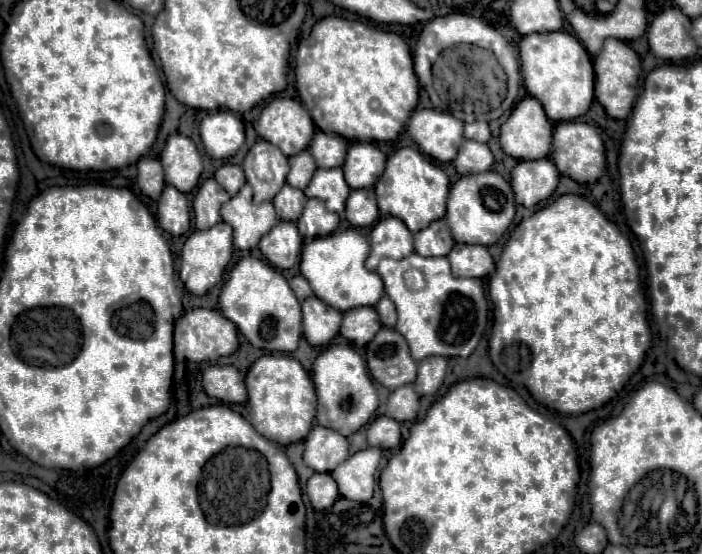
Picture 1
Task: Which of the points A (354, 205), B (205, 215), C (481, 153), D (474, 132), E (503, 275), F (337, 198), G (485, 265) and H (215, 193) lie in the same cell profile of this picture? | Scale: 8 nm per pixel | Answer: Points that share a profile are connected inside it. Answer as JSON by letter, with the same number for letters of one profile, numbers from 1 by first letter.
{"A":1,"B":2,"C":3,"D":4,"E":5,"F":6,"G":7,"H":2}

